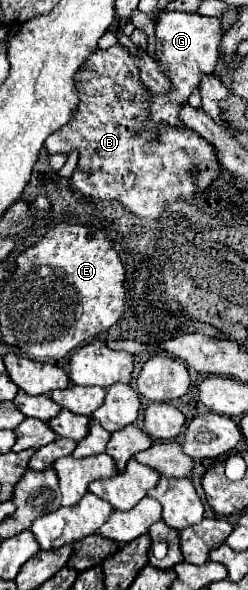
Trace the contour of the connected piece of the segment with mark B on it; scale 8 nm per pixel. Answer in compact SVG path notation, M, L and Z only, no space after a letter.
M113 45L105 51L93 53L77 73L77 91L79 91L79 105L73 117L55 133L51 133L45 141L49 153L65 153L79 151L79 163L73 171L73 185L85 195L93 199L107 199L121 203L127 211L147 219L159 219L165 213L165 203L173 203L177 199L187 199L201 189L207 189L211 181L219 173L219 159L215 149L203 141L193 129L173 129L161 123L161 137L159 141L151 139L149 131L141 131L135 135L135 127L147 119L147 93L139 79L139 69L135 59L123 49L121 45Z

